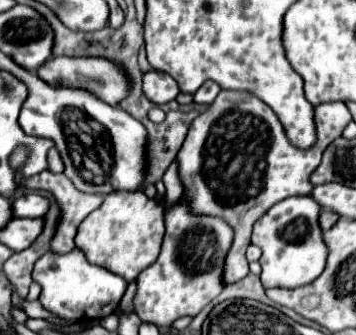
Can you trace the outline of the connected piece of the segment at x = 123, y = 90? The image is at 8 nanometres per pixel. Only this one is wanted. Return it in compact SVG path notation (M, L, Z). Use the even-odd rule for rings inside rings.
M53 56L37 70L37 76L51 86L71 86L71 88L89 90L101 98L109 96L109 100L103 100L103 102L111 106L117 106L123 98L127 98L127 90L131 90L131 86L127 86L127 78L123 78L123 70L119 70L119 66L111 66L111 62L107 62L105 58Z

